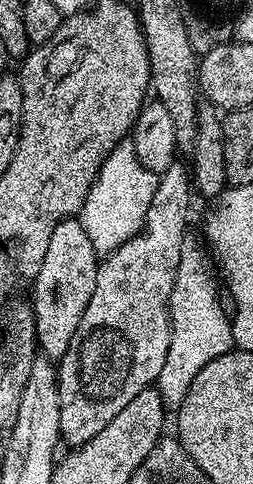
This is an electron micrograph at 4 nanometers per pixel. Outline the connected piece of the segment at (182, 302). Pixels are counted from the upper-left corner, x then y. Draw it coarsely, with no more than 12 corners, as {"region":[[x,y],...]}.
{"region":[[183,247],[170,345],[156,387],[167,409],[234,347],[207,249]]}

